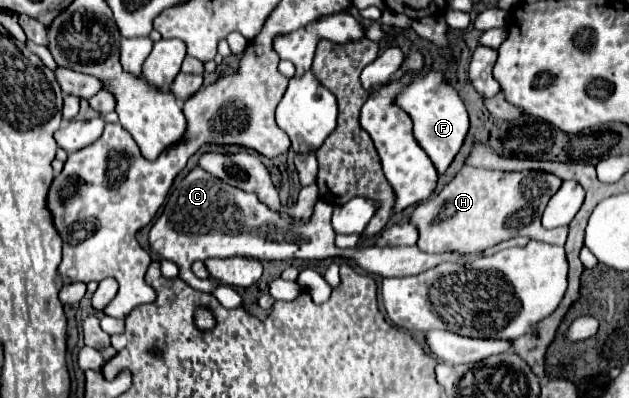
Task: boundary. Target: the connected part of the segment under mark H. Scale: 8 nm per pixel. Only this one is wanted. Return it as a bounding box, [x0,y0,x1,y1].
[409,166,567,256]

